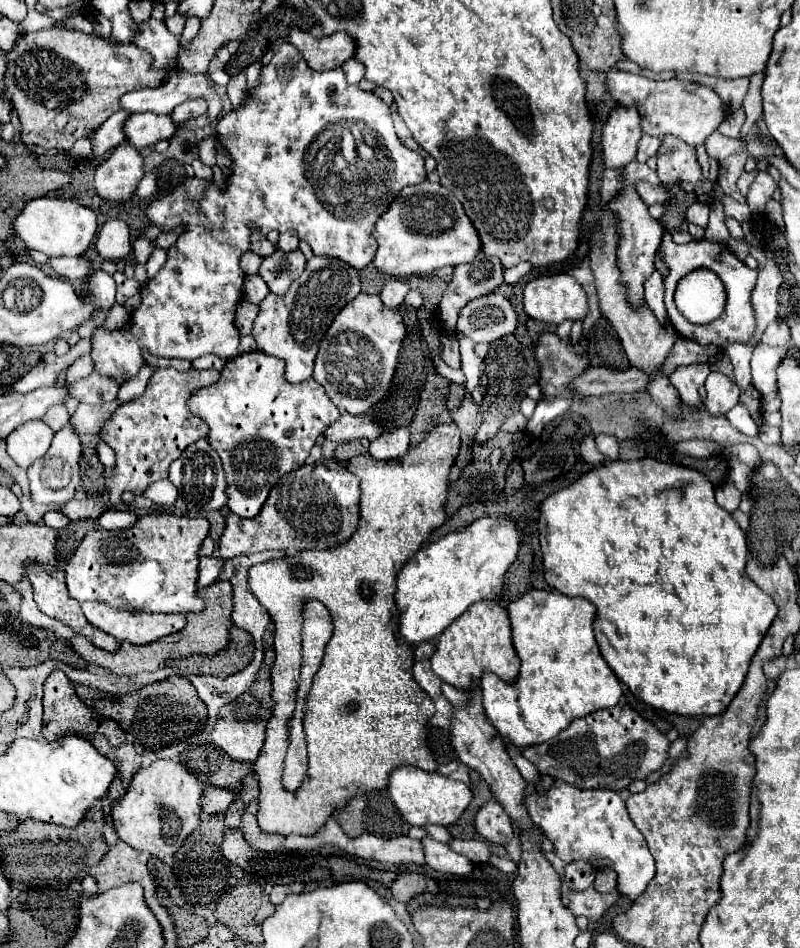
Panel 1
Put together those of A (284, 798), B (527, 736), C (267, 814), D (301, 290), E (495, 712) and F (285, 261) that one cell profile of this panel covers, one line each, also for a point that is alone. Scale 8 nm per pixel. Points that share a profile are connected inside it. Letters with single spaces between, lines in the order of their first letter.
A C
B E
D
F

